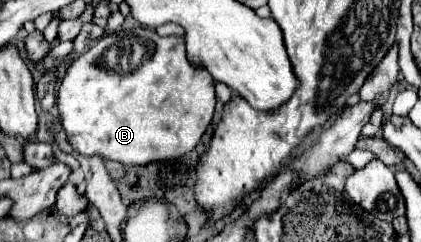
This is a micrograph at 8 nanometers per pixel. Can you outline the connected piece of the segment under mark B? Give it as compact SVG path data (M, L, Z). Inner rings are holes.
M146 27L104 35L92 49L72 59L58 89L60 123L72 149L86 157L102 157L128 167L144 167L192 151L212 121L214 105L214 79L186 61L184 39L160 37ZM112 45L118 45L118 69L108 69L104 63L104 53Z

